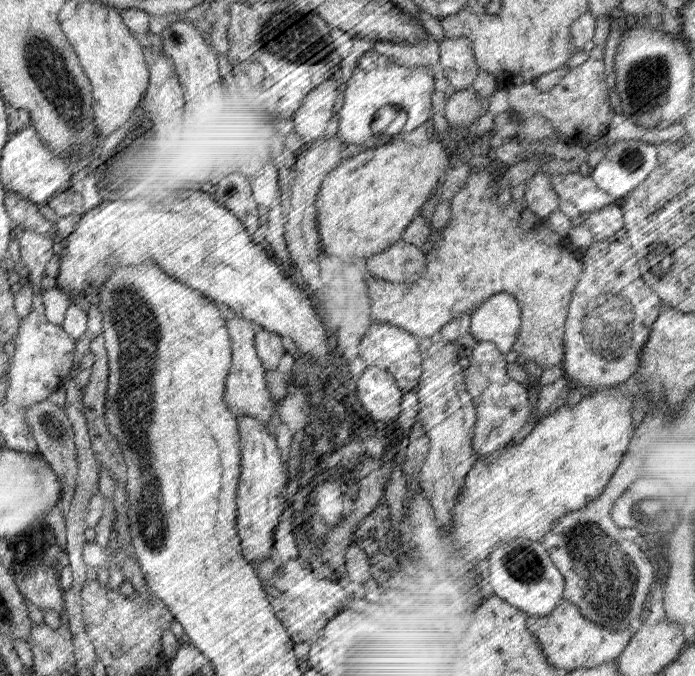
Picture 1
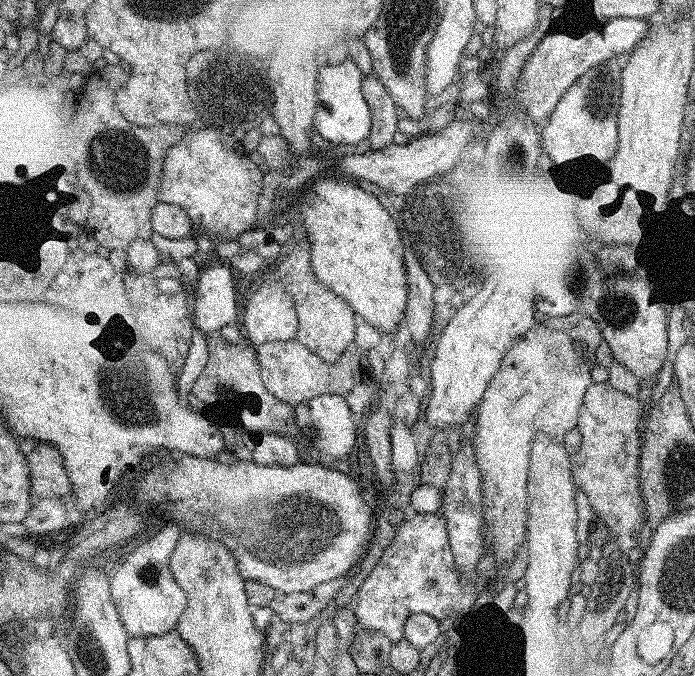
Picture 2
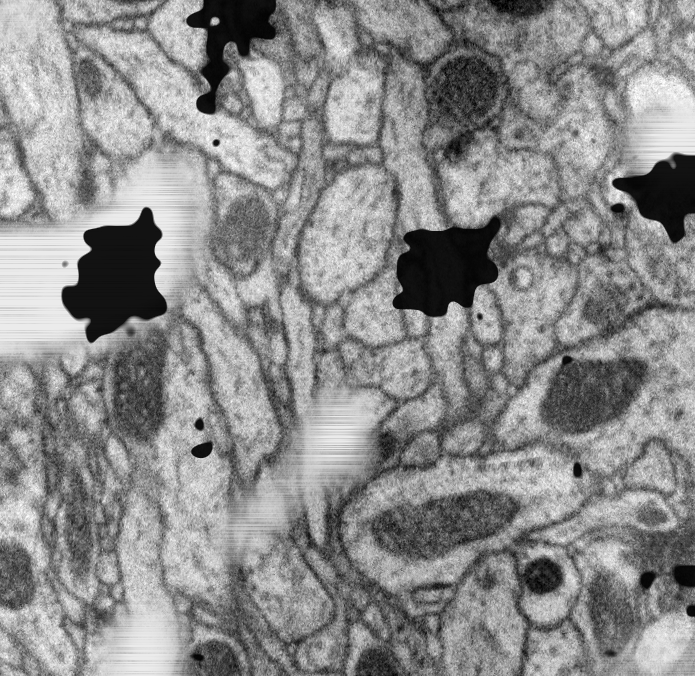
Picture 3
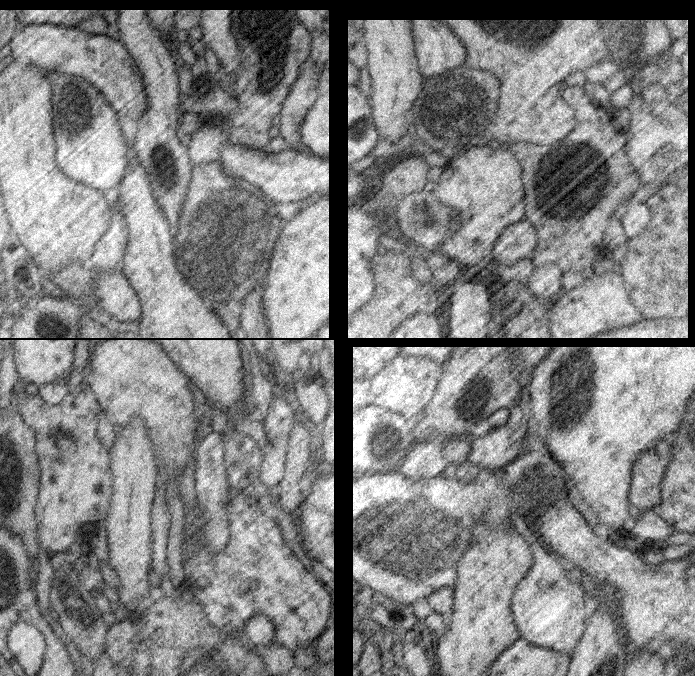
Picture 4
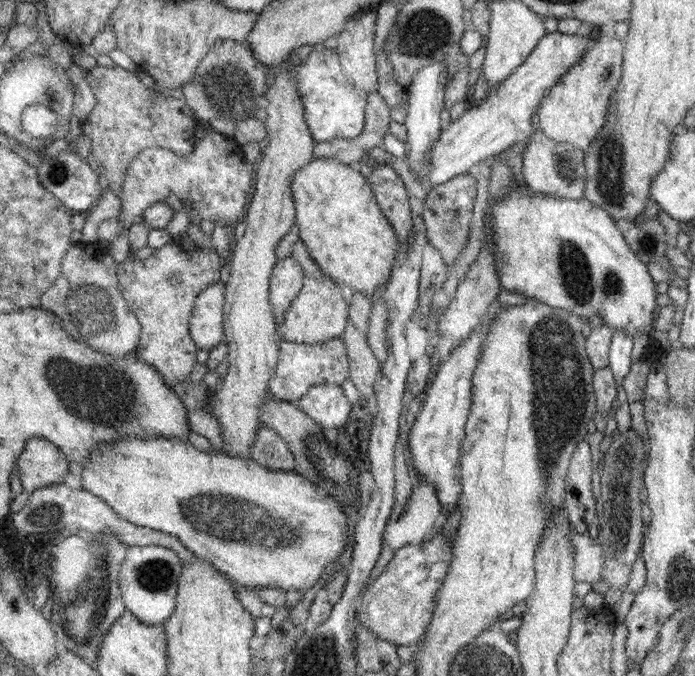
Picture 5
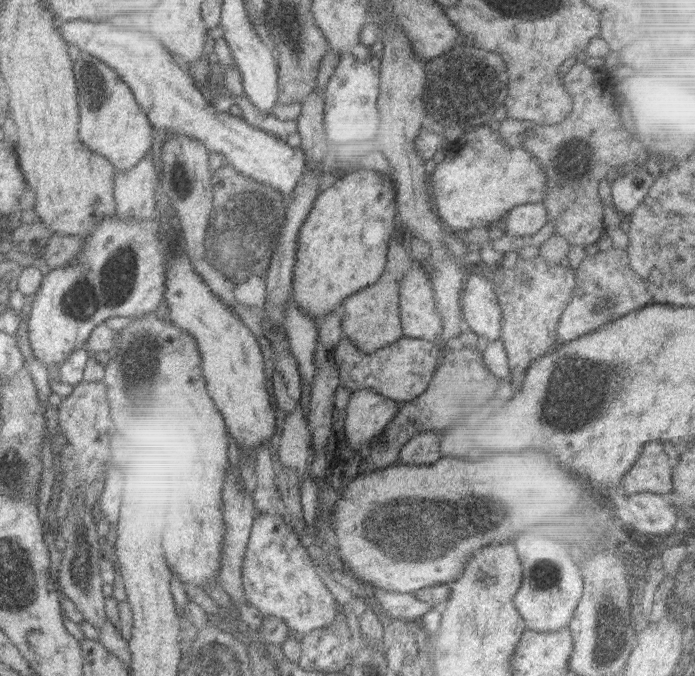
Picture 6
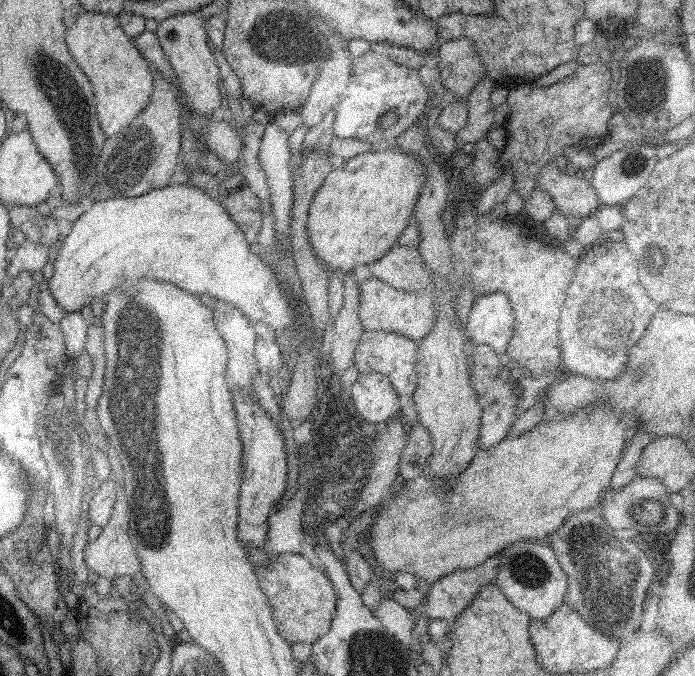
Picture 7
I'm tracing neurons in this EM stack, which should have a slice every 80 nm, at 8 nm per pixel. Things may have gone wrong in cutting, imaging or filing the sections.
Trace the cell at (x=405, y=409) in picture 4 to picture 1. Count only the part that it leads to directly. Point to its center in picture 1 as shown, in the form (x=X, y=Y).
(x=388, y=347)

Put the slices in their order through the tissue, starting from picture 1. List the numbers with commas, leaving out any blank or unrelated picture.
1, 7, 5, 3, 6, 2, 4

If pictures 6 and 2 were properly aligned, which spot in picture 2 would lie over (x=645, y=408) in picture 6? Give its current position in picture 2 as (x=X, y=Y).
(x=49, y=408)

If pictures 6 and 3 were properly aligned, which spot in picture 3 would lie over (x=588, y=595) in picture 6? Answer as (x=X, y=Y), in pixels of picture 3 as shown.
(x=588, y=595)

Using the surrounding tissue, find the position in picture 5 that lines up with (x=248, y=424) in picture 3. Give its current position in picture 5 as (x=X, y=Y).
(x=446, y=424)

